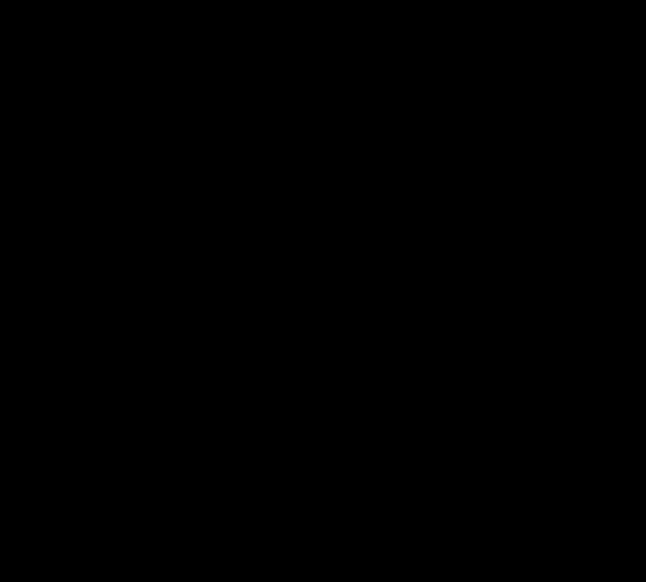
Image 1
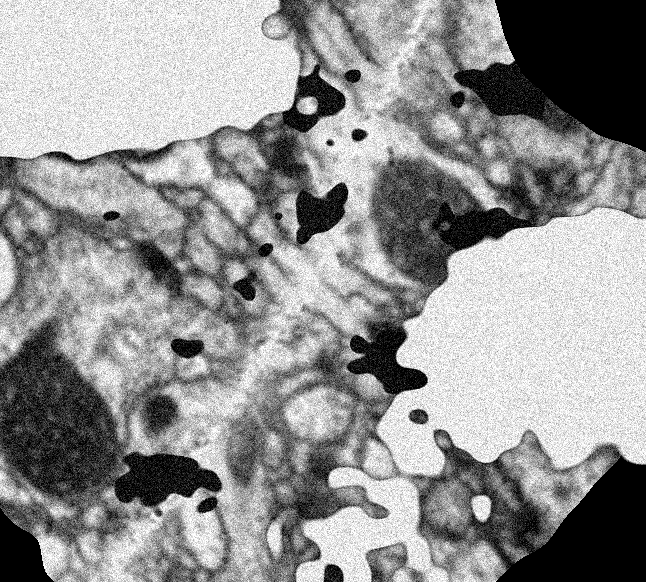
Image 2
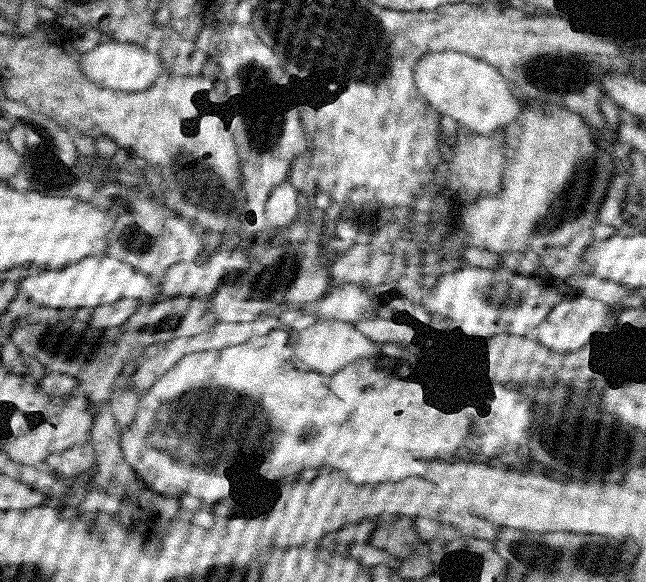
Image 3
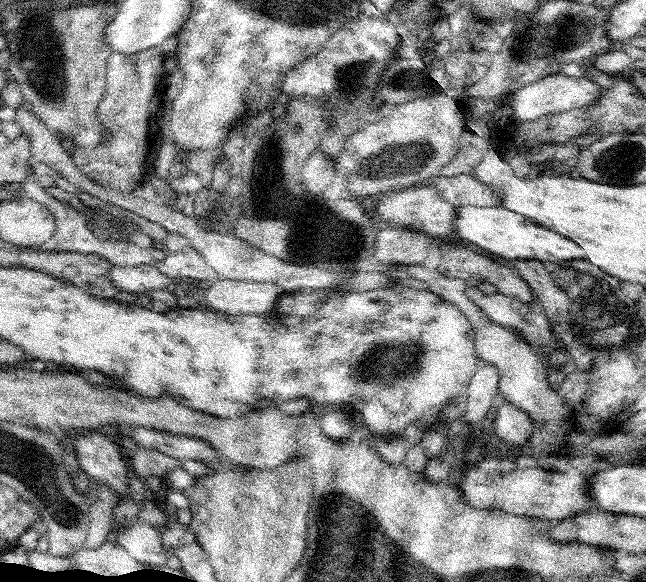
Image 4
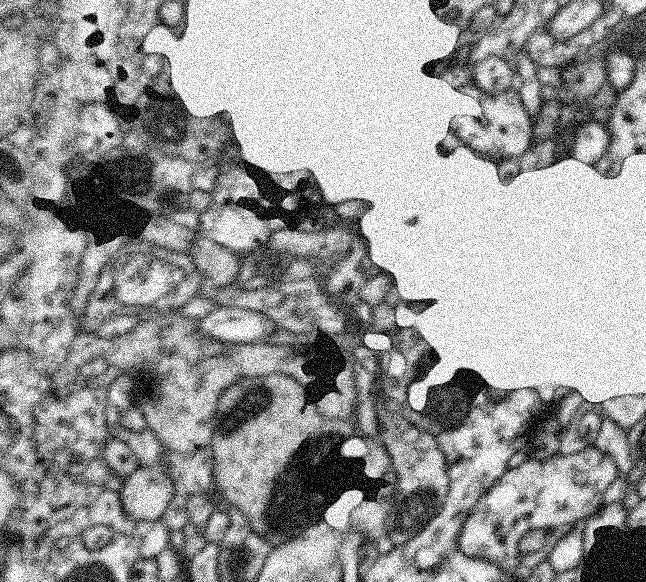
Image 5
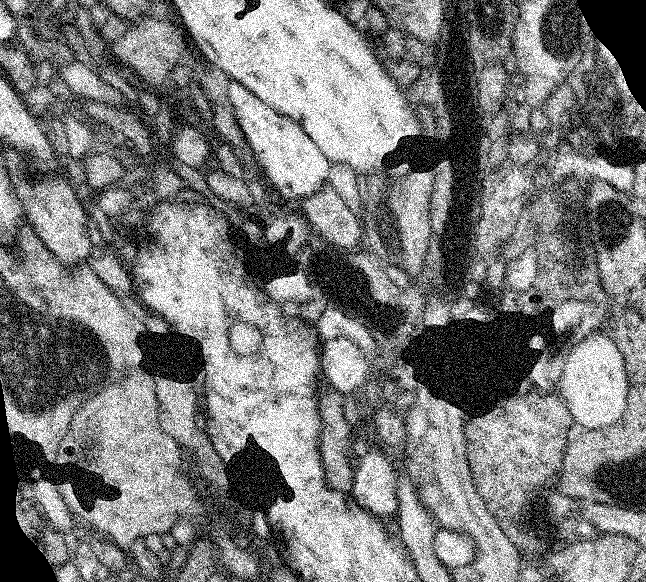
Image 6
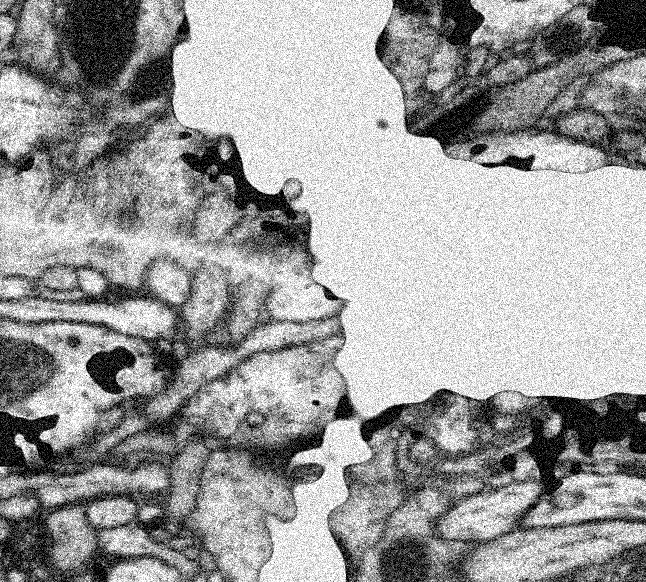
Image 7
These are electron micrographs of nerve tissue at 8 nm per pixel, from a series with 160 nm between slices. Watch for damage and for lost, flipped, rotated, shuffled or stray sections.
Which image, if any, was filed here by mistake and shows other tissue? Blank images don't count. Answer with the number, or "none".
5

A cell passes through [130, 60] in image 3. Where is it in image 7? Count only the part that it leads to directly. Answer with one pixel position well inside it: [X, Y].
[638, 96]

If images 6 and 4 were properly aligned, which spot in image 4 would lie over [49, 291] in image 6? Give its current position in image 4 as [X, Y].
[400, 523]

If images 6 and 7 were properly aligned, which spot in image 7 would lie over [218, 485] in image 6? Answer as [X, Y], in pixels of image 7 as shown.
[241, 471]

